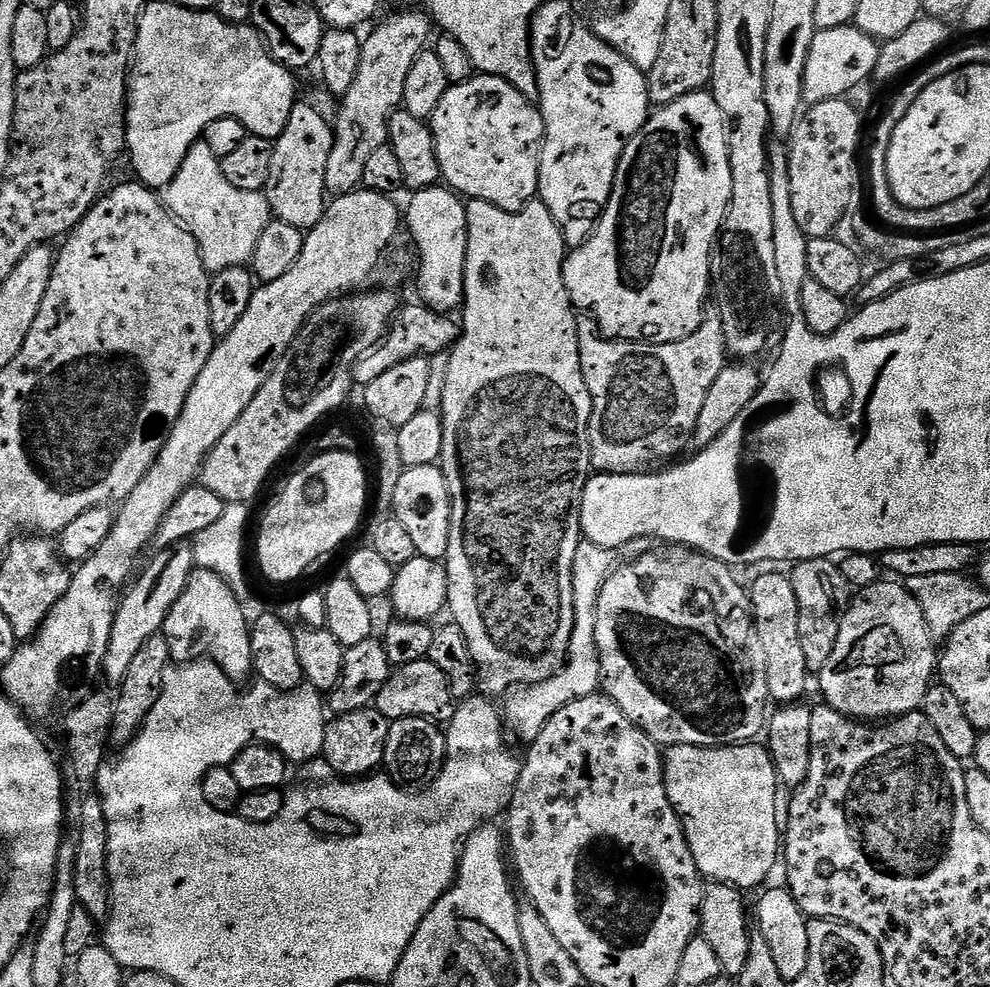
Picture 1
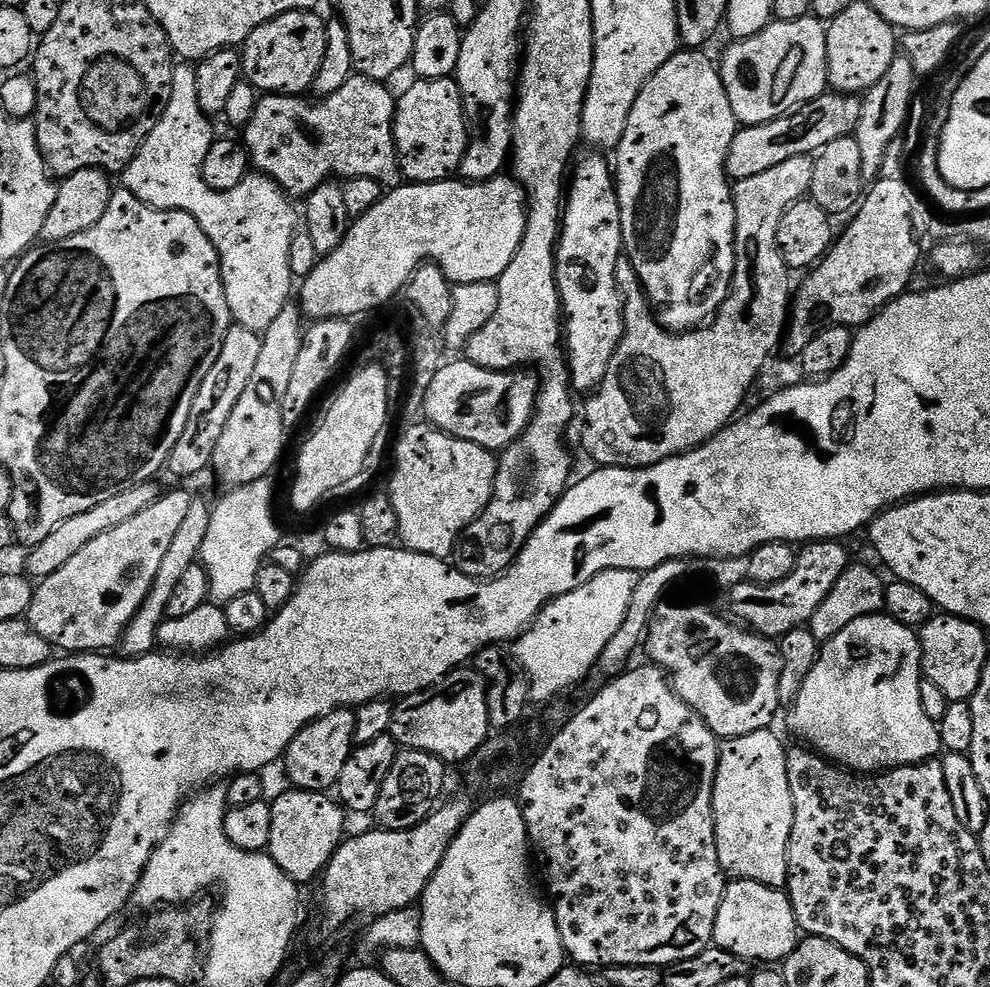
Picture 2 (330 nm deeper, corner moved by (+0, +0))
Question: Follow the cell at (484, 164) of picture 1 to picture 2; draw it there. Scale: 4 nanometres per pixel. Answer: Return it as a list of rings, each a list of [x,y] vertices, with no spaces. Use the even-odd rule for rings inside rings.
[[[417,79],[404,93],[399,93],[396,102],[396,153],[400,156],[400,170],[403,179],[417,184],[433,184],[436,180],[447,180],[453,174],[459,173],[460,163],[468,145],[470,129],[464,118],[464,107],[460,97],[460,87],[455,79],[421,80]]]

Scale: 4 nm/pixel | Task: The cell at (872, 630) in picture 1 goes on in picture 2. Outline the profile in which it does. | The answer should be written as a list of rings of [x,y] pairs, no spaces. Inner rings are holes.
[[[877,614],[850,622],[834,638],[823,641],[810,674],[790,705],[792,728],[807,747],[856,774],[879,774],[890,768],[921,764],[941,755],[937,721],[926,718],[920,697],[920,638],[917,629],[902,626],[892,616]]]

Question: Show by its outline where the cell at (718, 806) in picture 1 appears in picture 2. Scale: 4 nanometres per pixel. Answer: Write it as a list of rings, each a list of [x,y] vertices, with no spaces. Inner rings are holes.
[[[765,730],[762,732],[755,732],[754,734],[746,734],[745,736],[734,736],[725,739],[720,745],[720,757],[718,758],[718,770],[716,771],[716,777],[714,778],[714,798],[712,799],[712,809],[714,810],[714,818],[716,820],[716,841],[718,842],[718,862],[722,862],[722,870],[729,876],[738,880],[753,880],[759,884],[765,884],[771,888],[783,889],[788,882],[788,843],[790,842],[790,830],[794,826],[794,802],[792,801],[792,795],[790,794],[790,782],[788,781],[788,775],[786,774],[786,758],[788,753],[786,751],[786,744],[783,744],[778,737],[775,736],[775,731]]]

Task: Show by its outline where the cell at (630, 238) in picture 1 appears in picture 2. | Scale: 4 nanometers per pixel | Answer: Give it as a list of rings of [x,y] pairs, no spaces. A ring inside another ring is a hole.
[[[680,50],[646,82],[642,94],[638,94],[638,102],[634,102],[634,110],[630,110],[630,118],[626,122],[626,130],[622,134],[620,144],[614,149],[614,179],[622,218],[623,255],[628,257],[628,261],[640,275],[640,285],[648,296],[648,303],[651,304],[653,312],[656,313],[657,322],[669,332],[691,332],[693,328],[707,325],[718,309],[728,301],[728,293],[732,290],[736,269],[736,211],[732,201],[733,185],[724,167],[726,154],[730,154],[730,142],[734,142],[737,131],[738,121],[730,106],[730,98],[726,94],[726,86],[720,76],[717,61],[706,58],[700,50]]]

